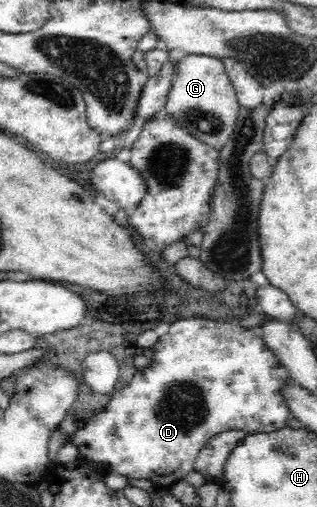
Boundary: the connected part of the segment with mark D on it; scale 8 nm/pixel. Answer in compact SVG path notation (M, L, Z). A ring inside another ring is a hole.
M180 319L171 323L169 333L160 336L152 350L151 363L144 370L135 372L131 383L120 392L105 388L112 400L68 438L88 462L99 463L104 468L112 466L117 474L147 479L152 488L169 491L194 469L199 451L216 434L231 429L255 434L288 425L291 414L281 397L281 390L291 378L267 343L248 328L229 321Z

